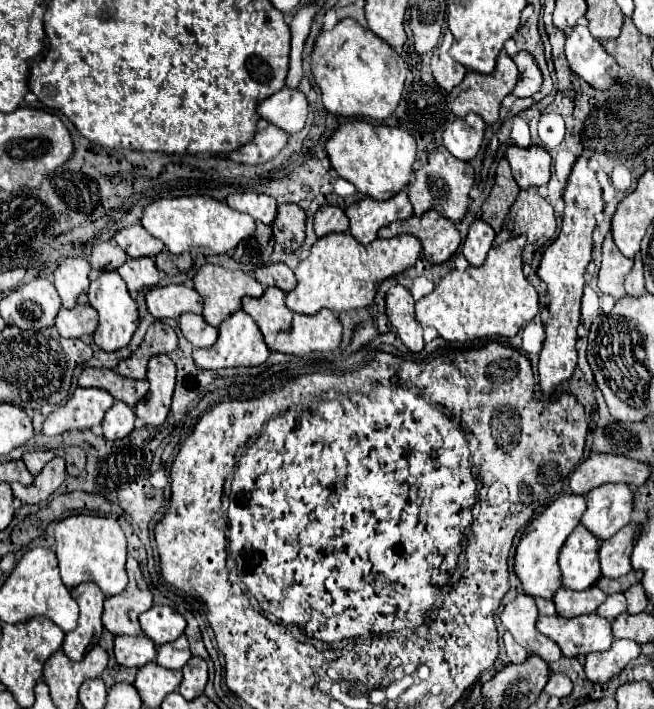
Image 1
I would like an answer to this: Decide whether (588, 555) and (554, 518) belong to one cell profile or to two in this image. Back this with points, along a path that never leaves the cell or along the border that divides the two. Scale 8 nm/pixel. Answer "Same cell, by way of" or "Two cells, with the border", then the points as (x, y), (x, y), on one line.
Two cells, with the border (562, 587), (561, 572), (558, 564), (559, 553), (568, 536), (581, 523)

